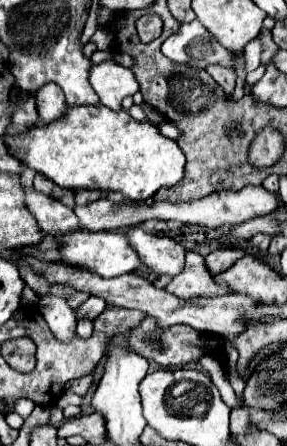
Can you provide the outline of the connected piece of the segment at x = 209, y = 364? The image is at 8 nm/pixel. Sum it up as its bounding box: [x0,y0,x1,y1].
[199,355,239,407]

